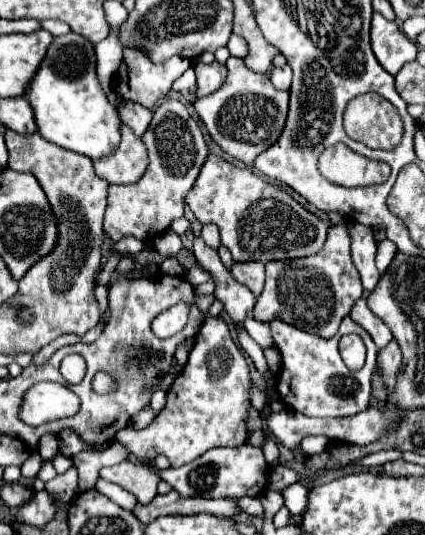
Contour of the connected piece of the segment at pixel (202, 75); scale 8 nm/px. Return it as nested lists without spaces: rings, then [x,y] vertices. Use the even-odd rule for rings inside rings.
[[[213,61],[209,65],[197,63],[195,73],[197,73],[197,93],[195,93],[195,97],[203,97],[203,95],[217,91],[223,85],[223,81],[227,77],[227,65],[217,63],[217,61]]]

